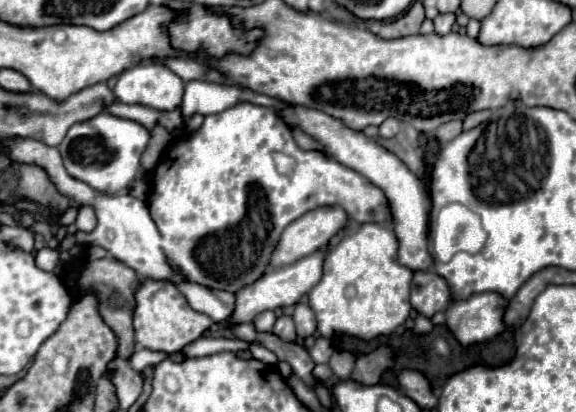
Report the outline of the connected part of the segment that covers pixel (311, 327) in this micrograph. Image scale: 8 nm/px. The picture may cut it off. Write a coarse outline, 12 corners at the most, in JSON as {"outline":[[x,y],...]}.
{"outline":[[305,303],[295,305],[293,321],[301,339],[317,329],[315,315]]}

